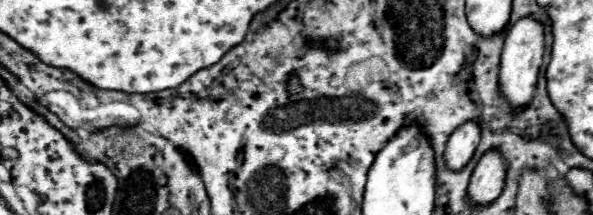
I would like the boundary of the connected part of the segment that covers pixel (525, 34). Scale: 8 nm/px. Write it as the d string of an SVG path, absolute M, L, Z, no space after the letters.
M518 19L506 31L506 43L500 61L500 91L516 109L524 107L534 95L542 55L544 55L544 23L540 19Z

